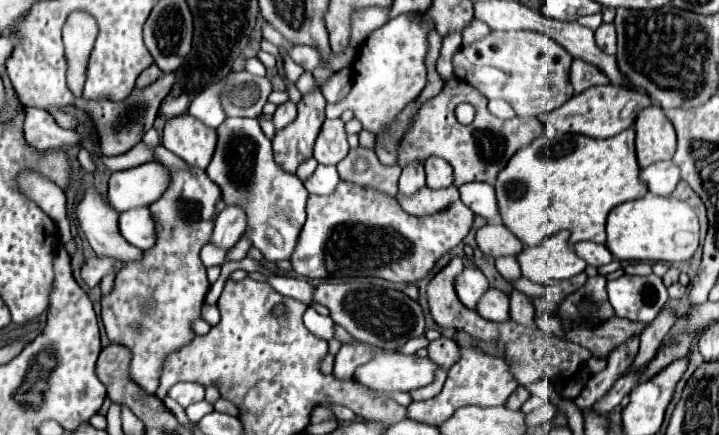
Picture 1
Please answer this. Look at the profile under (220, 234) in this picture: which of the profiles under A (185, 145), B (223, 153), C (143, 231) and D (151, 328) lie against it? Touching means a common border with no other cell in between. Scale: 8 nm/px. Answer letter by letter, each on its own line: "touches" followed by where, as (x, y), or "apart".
A: apart
B: touches (244, 213)
C: apart
D: touches (213, 224)

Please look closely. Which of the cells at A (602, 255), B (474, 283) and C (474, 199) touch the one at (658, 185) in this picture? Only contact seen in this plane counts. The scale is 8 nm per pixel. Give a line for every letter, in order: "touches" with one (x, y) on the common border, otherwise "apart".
A: apart
B: apart
C: apart

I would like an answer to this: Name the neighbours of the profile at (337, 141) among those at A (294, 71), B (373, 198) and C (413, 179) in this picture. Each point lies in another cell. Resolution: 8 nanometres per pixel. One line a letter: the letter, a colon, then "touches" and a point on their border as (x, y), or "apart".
A: apart
B: apart
C: apart

